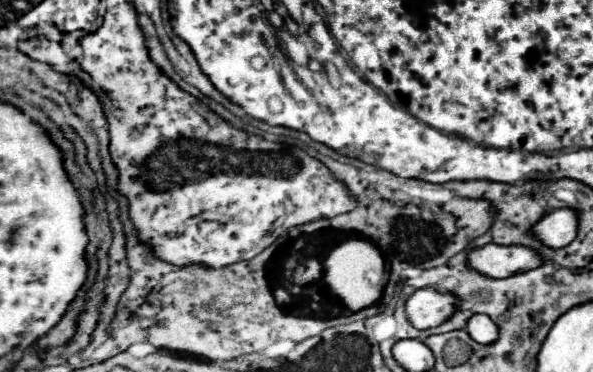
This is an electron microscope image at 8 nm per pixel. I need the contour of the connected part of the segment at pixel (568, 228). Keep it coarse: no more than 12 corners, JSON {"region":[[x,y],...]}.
{"region":[[551,211],[533,227],[543,245],[567,247],[577,237],[577,211]]}

